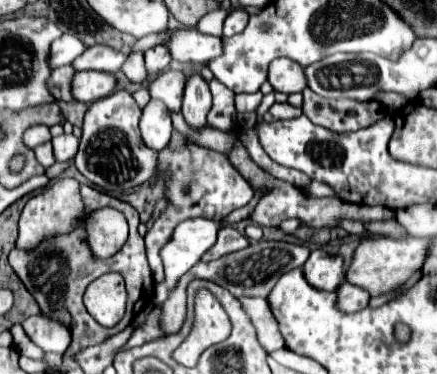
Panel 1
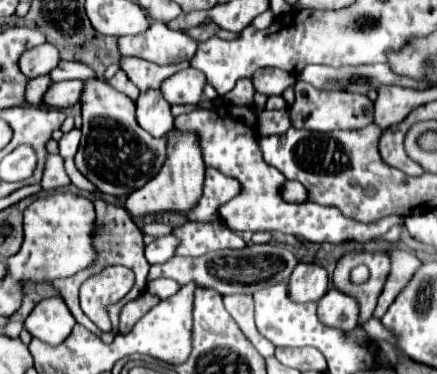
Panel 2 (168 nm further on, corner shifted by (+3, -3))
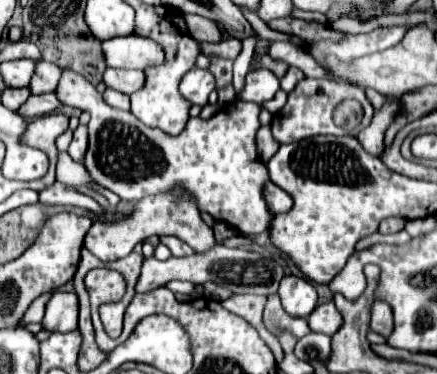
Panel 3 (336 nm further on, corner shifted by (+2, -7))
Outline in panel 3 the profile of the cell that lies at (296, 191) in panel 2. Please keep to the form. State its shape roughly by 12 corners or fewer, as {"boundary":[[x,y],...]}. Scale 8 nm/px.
{"boundary":[[273,182],[265,184],[269,210],[287,212],[293,204],[287,192]]}

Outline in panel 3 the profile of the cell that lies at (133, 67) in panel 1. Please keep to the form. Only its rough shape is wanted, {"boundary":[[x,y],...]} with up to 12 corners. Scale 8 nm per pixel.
{"boundary":[[105,90],[103,100],[121,110],[129,110],[129,96]]}

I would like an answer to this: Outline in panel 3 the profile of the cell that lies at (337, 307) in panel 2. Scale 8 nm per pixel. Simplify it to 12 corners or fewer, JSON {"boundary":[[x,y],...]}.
{"boundary":[[333,302],[317,306],[307,318],[313,332],[333,336],[343,318]]}

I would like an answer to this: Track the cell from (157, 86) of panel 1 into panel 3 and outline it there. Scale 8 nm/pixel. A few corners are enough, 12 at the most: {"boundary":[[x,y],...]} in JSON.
{"boundary":[[193,68],[179,90],[191,104],[205,106],[215,90],[209,70]]}

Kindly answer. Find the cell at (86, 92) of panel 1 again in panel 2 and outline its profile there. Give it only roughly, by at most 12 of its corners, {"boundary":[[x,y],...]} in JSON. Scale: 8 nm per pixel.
{"boundary":[[82,80],[56,82],[44,102],[54,108],[78,104]]}

